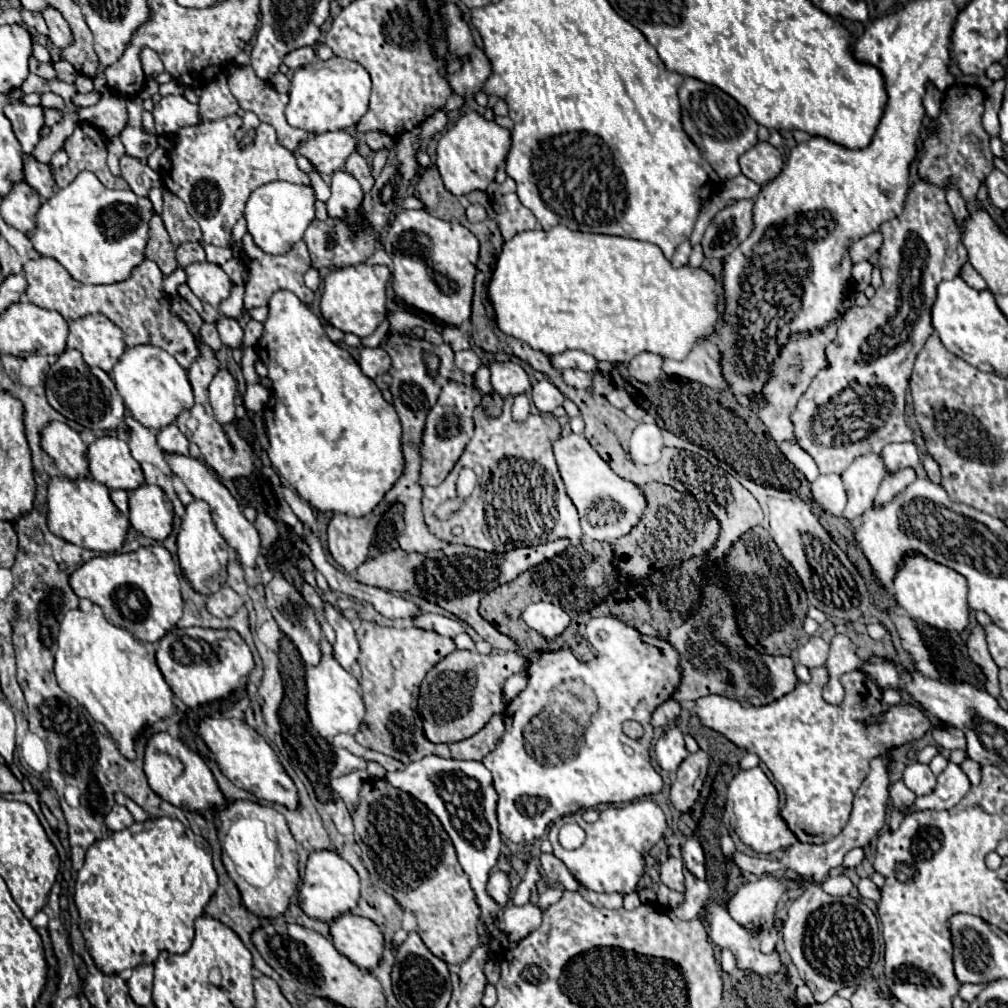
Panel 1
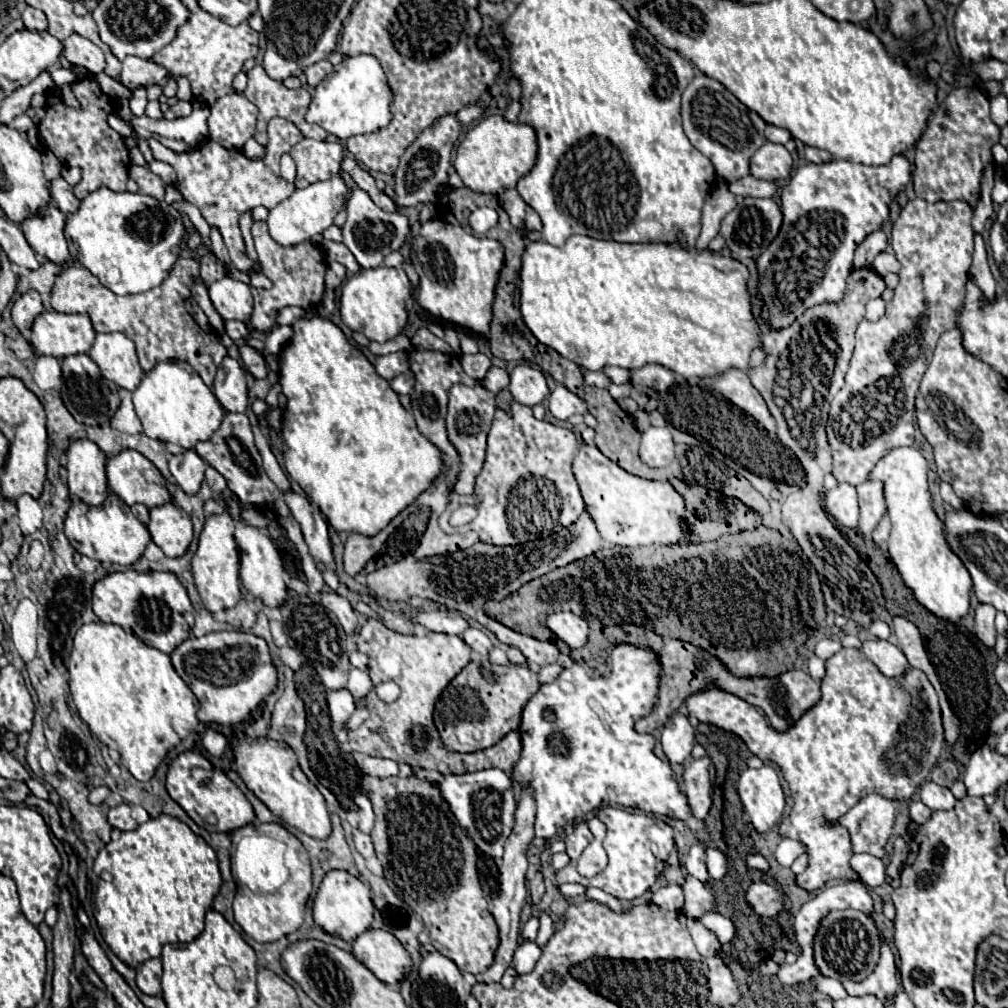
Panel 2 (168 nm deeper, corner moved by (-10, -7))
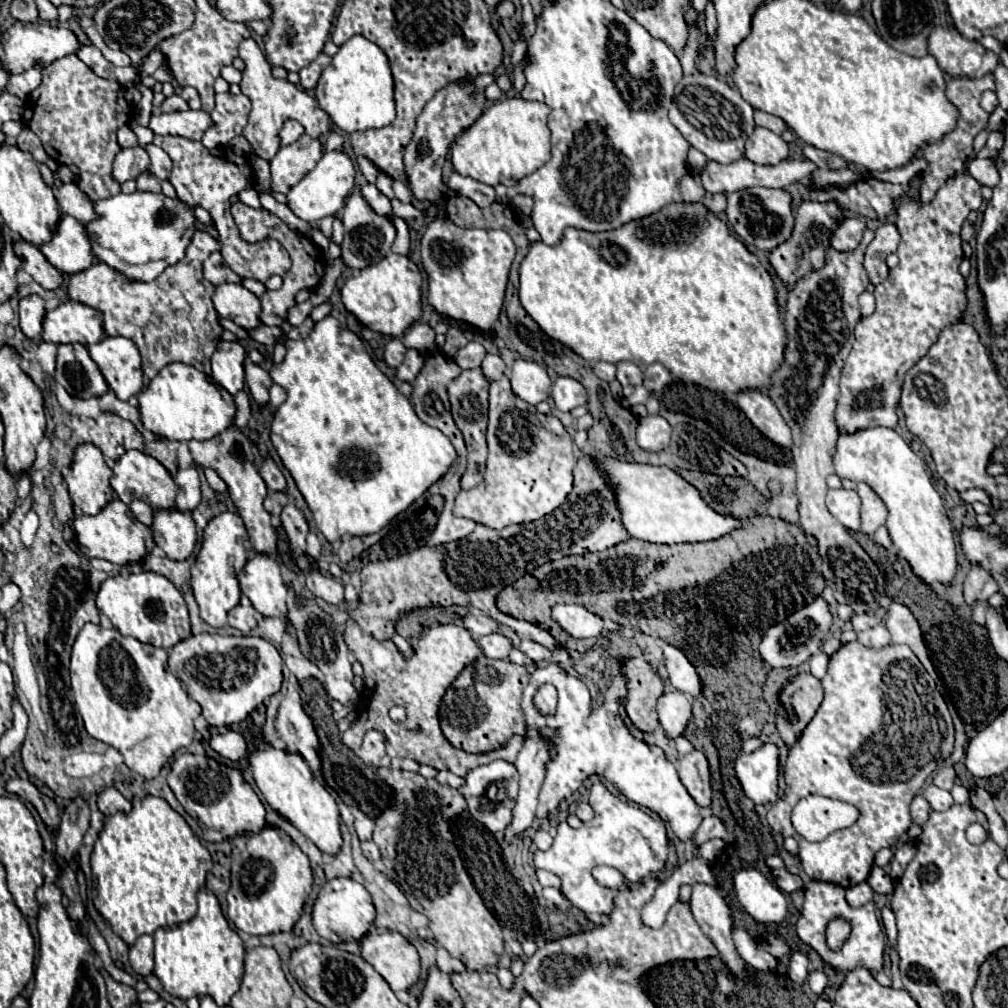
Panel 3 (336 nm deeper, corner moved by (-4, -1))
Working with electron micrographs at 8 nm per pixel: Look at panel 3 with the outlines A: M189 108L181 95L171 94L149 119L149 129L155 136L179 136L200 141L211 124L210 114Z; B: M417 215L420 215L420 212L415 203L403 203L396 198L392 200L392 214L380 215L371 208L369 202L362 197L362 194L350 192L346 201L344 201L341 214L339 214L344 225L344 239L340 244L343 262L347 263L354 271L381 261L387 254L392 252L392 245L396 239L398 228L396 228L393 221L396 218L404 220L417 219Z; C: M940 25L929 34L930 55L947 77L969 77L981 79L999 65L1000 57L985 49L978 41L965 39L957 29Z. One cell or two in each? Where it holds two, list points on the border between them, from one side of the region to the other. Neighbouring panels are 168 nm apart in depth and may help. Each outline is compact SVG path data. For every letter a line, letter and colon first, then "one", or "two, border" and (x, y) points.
A: two, border (188, 109), (174, 110), (172, 112), (158, 111)
B: one
C: one

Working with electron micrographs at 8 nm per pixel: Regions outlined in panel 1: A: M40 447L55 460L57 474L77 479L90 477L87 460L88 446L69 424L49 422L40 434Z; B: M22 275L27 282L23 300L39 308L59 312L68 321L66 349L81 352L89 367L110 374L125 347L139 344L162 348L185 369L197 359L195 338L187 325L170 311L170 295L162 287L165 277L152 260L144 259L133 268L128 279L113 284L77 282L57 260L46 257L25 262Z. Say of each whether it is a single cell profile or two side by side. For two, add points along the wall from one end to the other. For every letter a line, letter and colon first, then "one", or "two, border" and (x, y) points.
A: one
B: two, border (68, 321), (89, 313), (106, 315), (122, 332), (122, 340), (126, 346)

